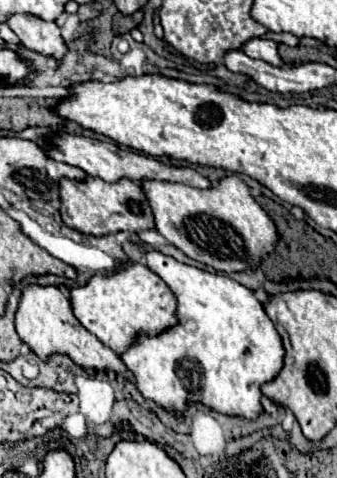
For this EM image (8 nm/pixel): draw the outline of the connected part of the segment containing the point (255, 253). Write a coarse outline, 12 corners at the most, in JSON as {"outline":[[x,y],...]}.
{"outline":[[237,175],[209,189],[141,189],[155,229],[187,257],[233,273],[277,243]]}

